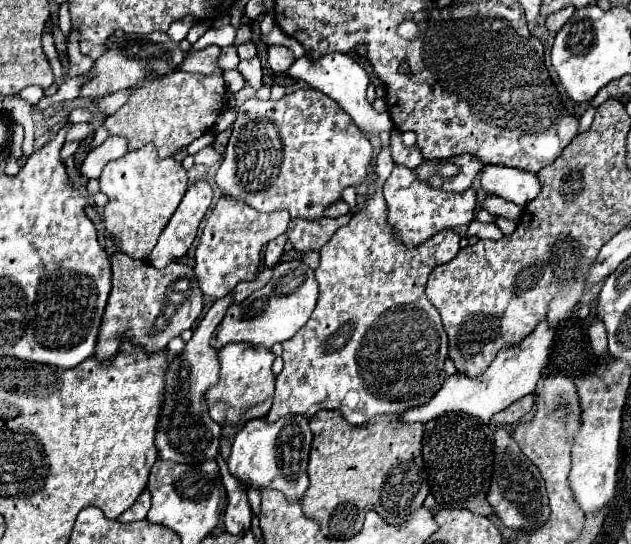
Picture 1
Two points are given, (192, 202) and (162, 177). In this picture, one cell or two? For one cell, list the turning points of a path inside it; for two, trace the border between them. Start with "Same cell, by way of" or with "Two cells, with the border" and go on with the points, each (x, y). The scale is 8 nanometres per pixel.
Two cells, with the border (147, 259), (156, 247), (162, 230), (166, 228), (170, 218), (178, 209), (189, 186)

